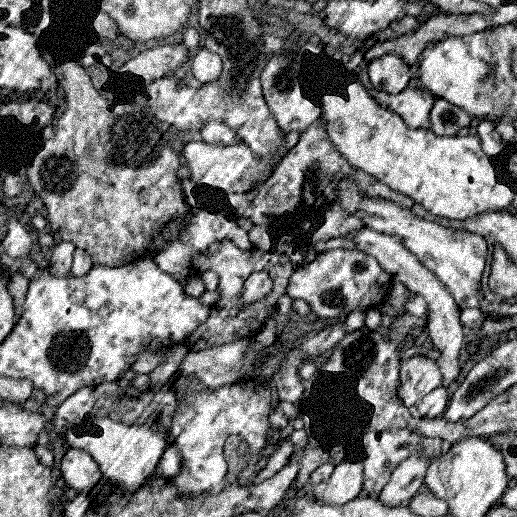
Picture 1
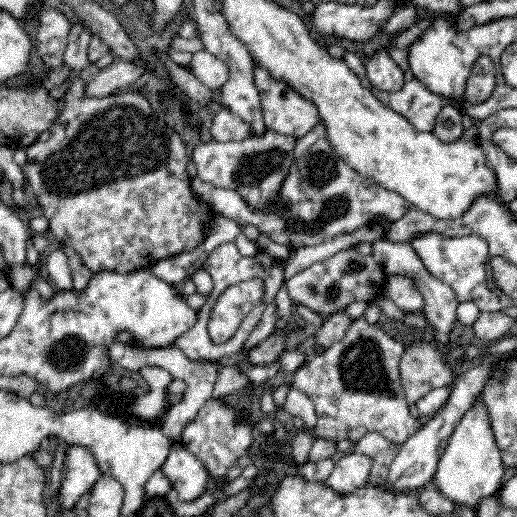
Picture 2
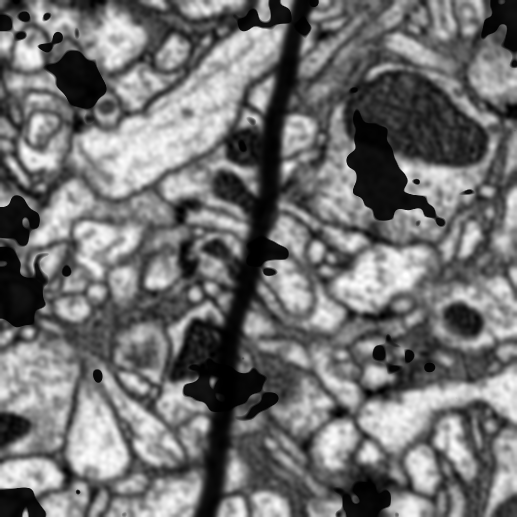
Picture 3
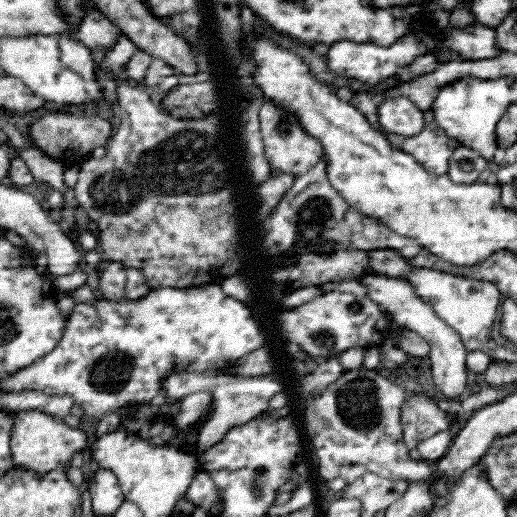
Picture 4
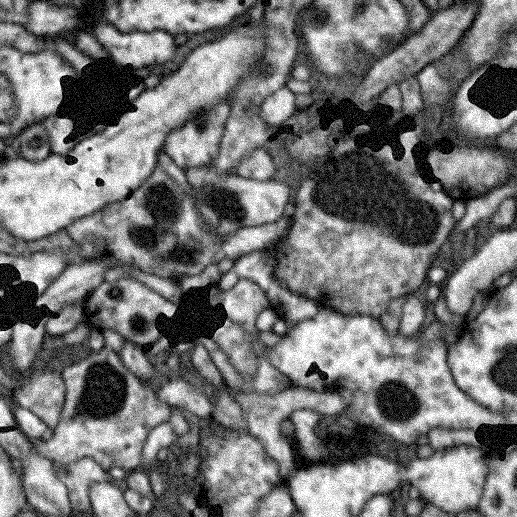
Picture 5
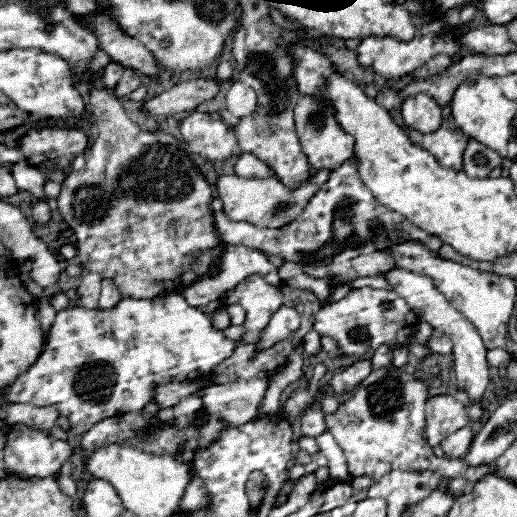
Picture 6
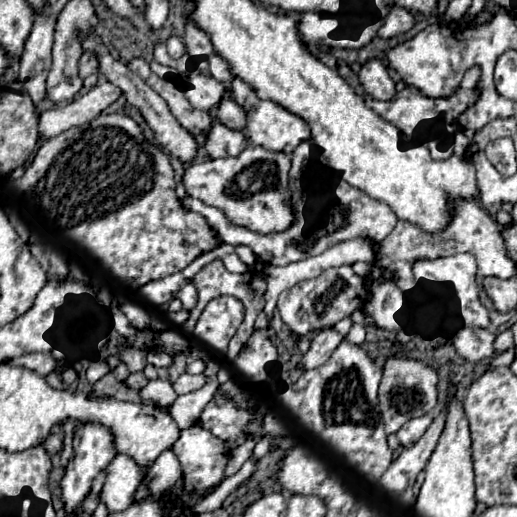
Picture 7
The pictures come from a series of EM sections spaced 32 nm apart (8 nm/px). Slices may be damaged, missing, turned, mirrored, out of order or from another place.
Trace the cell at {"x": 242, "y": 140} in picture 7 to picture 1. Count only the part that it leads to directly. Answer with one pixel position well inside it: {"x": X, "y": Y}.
{"x": 217, "y": 134}

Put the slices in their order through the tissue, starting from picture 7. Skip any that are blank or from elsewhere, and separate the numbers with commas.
7, 3, 2, 5, 4, 6, 1

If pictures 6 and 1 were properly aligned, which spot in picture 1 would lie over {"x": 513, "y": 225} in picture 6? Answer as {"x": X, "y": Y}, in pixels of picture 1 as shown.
{"x": 483, "y": 183}

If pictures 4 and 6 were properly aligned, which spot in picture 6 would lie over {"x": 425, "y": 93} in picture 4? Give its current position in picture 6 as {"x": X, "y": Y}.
{"x": 440, "y": 90}

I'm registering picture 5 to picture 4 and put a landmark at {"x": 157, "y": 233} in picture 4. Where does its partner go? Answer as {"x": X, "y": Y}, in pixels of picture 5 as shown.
{"x": 376, "y": 259}

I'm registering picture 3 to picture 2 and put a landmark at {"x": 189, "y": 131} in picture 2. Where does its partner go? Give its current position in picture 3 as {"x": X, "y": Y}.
{"x": 324, "y": 101}

